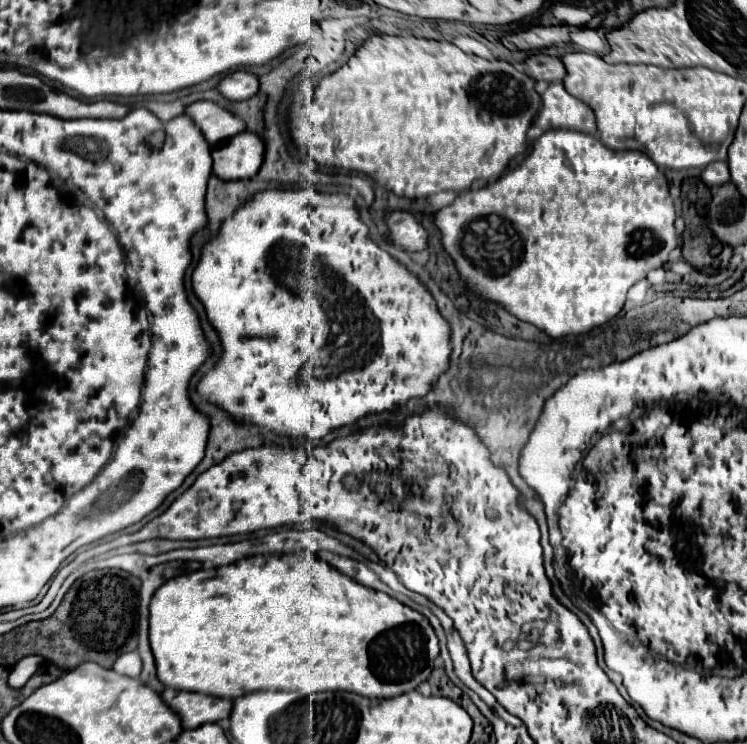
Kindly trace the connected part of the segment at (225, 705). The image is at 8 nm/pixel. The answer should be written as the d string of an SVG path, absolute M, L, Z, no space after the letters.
M166 688L162 700L180 716L182 728L198 728L206 722L218 722L230 716L232 700L208 696L200 692L184 692Z

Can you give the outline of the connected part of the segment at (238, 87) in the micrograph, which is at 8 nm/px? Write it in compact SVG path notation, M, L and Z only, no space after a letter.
M236 70L228 76L224 76L216 88L226 100L246 100L258 92L258 78L250 72Z

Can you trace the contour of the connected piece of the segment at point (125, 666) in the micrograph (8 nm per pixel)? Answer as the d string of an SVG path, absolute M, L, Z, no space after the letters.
M128 652L128 654L122 654L122 656L114 662L112 670L118 672L118 674L124 674L124 676L132 676L132 678L134 678L134 676L138 676L140 670L142 670L142 660L140 660L138 652Z

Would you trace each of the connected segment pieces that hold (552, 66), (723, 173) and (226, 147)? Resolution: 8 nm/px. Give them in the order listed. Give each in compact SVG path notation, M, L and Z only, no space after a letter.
M534 54L524 60L526 74L532 76L536 82L556 82L564 78L564 66L560 58L556 56L546 56L546 54Z
M712 162L708 164L704 170L702 170L702 182L710 188L714 186L722 186L724 182L728 182L730 176L728 176L728 166L726 162Z
M244 130L212 146L212 160L212 174L220 176L220 180L250 180L262 166L264 144L258 136Z

